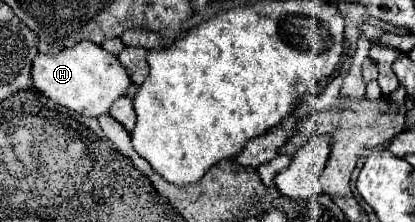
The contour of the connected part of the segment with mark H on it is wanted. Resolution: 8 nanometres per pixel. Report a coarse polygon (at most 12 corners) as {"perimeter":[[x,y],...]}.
{"perimeter":[[79,42],[37,54],[33,86],[101,116],[131,80],[117,56]]}

